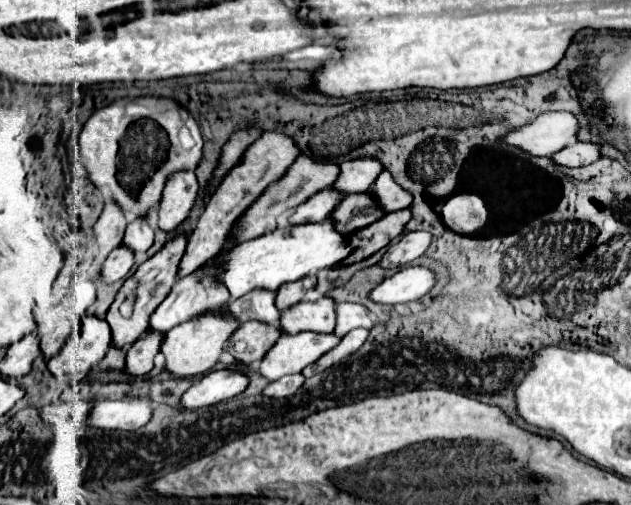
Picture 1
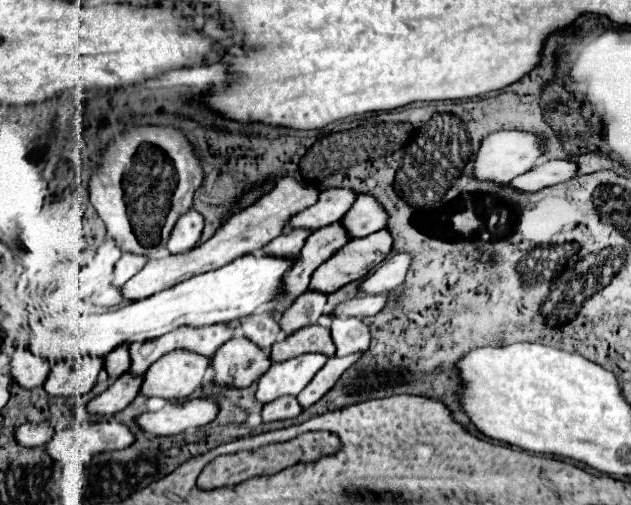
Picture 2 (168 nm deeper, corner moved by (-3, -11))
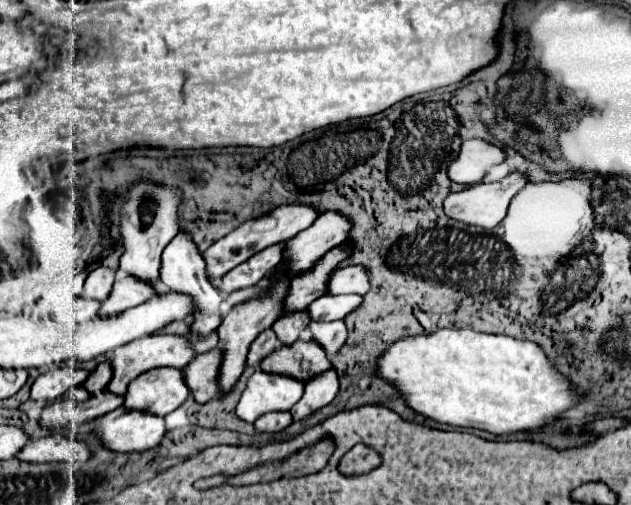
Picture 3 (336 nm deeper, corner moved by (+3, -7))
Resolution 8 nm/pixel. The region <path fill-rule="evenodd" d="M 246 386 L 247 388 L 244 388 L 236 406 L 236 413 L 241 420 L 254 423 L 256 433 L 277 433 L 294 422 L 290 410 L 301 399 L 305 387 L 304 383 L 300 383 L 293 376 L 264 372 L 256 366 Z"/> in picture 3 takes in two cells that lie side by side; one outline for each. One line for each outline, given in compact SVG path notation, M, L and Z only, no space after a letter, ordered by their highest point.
M256 366L246 386L236 406L236 413L241 420L255 423L263 413L290 411L301 399L305 384L293 376L264 372Z
M291 411L266 412L255 420L256 433L282 431L294 422Z

